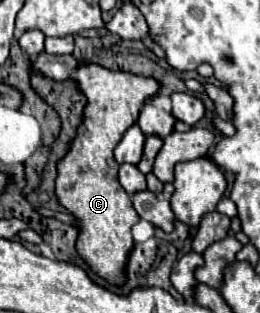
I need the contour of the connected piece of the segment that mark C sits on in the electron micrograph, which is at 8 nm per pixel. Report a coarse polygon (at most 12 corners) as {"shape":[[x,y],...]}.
{"shape":[[73,54],[33,72],[87,98],[55,194],[79,256],[121,284],[139,220],[113,148],[161,88]]}

